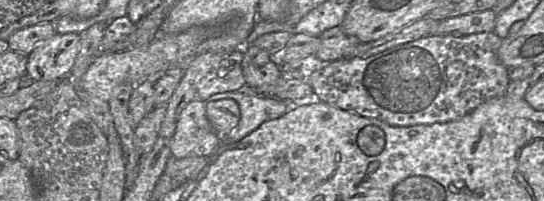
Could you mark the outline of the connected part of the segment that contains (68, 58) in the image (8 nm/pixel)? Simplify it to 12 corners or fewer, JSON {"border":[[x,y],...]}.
{"border":[[56,33],[28,55],[34,81],[71,73],[80,48],[78,33]]}

